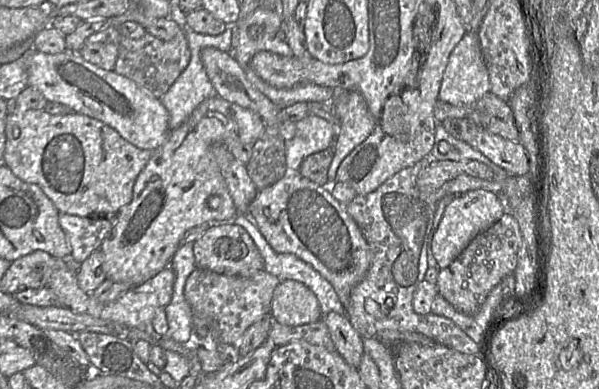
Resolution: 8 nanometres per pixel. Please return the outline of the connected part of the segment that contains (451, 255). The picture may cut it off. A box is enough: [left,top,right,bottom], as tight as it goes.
[432,189,503,267]

